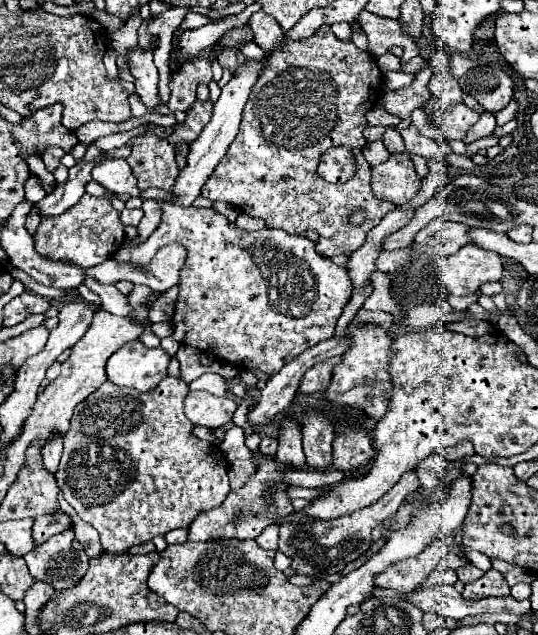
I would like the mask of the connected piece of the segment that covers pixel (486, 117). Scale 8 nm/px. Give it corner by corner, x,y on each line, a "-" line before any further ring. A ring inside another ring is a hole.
484,112
482,114
482,120
478,120
478,124
474,124
474,128
470,128
470,132
464,136
464,144
470,144
474,140
480,140
484,136
490,136
496,128
496,120
494,120
494,114
488,114

